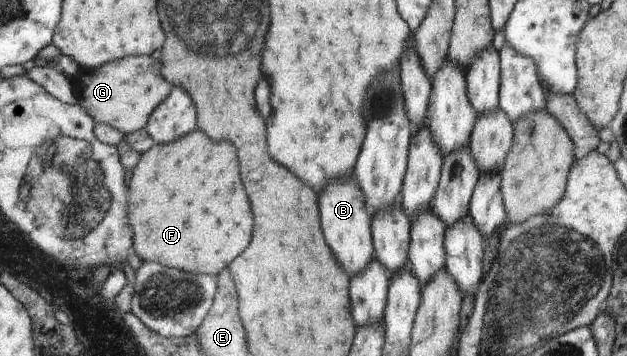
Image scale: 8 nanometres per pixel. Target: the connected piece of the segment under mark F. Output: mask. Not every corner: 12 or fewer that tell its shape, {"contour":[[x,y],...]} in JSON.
{"contour":[[234,145],[140,154],[134,251],[216,277],[248,247]]}

